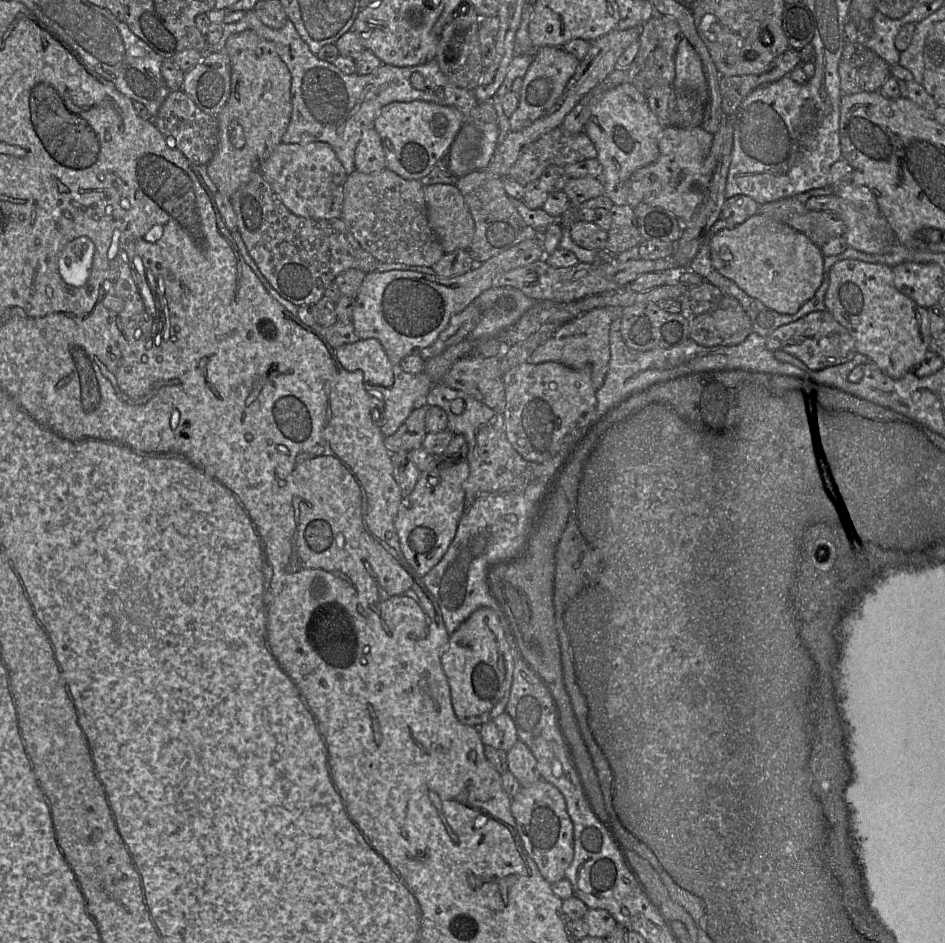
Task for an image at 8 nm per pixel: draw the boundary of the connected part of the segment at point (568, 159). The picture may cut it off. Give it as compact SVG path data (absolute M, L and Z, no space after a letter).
M560 126L525 146L517 161L510 168L507 177L525 186L539 179L542 172L550 165L564 167L567 164L580 162L586 159L595 159L596 157L596 148L584 131L577 134L569 134Z

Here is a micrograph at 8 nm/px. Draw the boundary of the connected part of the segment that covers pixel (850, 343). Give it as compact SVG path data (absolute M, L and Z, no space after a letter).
M827 310L811 312L776 328L766 337L766 346L772 352L783 350L793 355L812 370L848 362L857 353L854 338Z

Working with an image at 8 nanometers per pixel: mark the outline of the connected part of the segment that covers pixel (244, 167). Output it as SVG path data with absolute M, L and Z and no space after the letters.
M251 30L234 33L227 39L224 52L231 64L230 96L216 116L219 126L219 140L212 159L207 164L207 175L217 188L227 196L232 196L251 176L259 172L262 164L282 142L287 130L291 111L291 74L281 60L274 45Z

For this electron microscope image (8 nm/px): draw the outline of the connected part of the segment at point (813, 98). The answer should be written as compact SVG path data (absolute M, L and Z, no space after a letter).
M789 76L751 91L735 113L726 117L733 118L733 146L724 187L725 199L745 195L763 205L828 187L830 168L841 159L840 102L834 102L832 109L831 97L832 90L828 90L827 85L818 84L811 78L806 84L800 85Z

